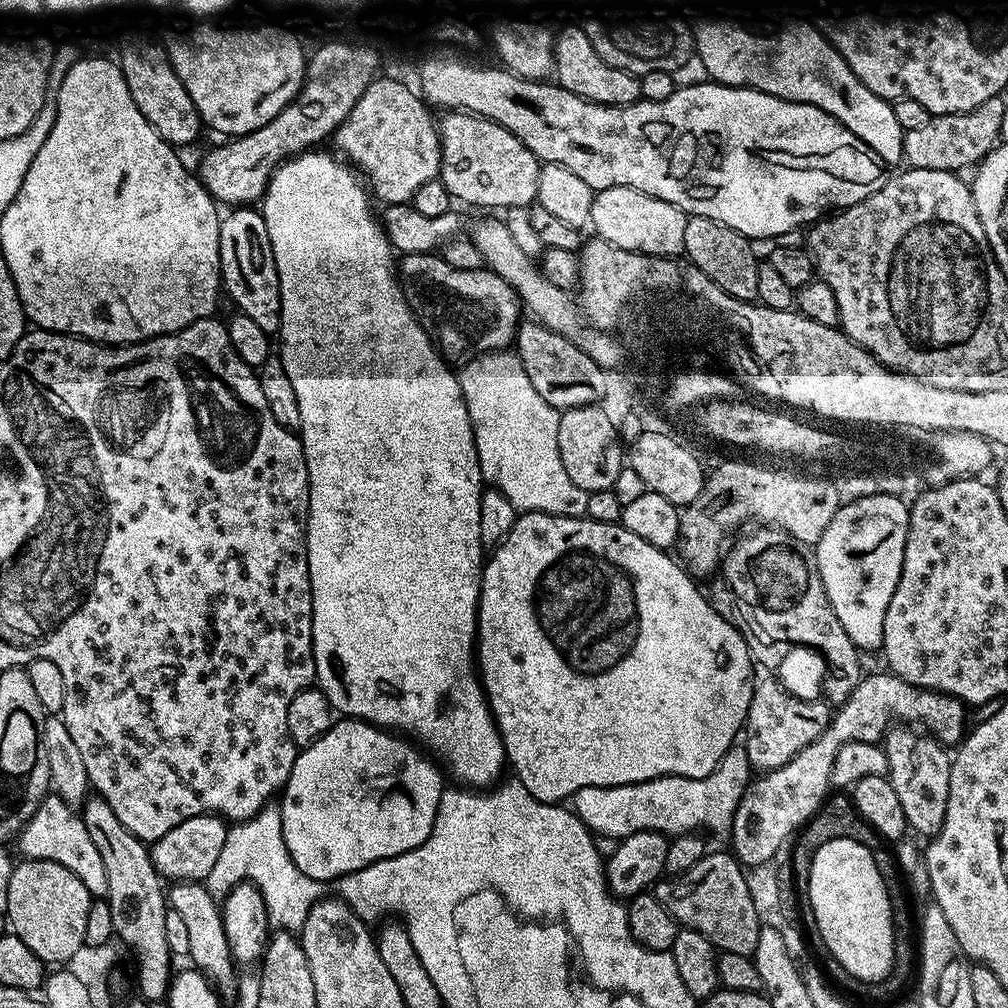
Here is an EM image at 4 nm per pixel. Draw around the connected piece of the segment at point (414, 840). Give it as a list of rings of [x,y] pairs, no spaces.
[[[340,718],[333,723],[331,730],[326,735],[313,741],[297,755],[294,766],[290,770],[290,778],[284,783],[282,795],[279,797],[281,800],[278,800],[278,807],[282,814],[282,838],[286,842],[288,857],[294,862],[294,866],[298,866],[298,870],[302,870],[305,878],[309,881],[332,880],[332,882],[336,882],[341,876],[348,876],[351,872],[362,870],[379,860],[394,858],[398,854],[406,854],[410,850],[422,846],[422,842],[426,842],[431,827],[434,826],[440,799],[446,791],[446,784],[444,784],[446,776],[441,765],[431,755],[428,755],[429,757],[423,756],[415,746],[417,747],[411,739],[405,738],[395,731],[385,730],[374,724],[367,724],[364,720]]]

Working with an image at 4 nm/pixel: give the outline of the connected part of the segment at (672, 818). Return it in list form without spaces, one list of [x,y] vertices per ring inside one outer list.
[[[736,742],[720,759],[718,767],[706,774],[706,778],[659,776],[646,782],[609,788],[586,786],[570,797],[570,804],[576,817],[597,837],[623,838],[639,832],[662,832],[669,838],[675,838],[699,833],[703,824],[708,832],[727,833],[753,776],[754,769],[743,743]]]

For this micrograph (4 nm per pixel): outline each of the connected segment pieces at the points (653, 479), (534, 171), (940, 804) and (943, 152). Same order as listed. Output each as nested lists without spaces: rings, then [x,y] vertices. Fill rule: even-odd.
[[[664,430],[659,432],[641,431],[639,438],[627,449],[626,464],[627,467],[633,468],[635,473],[642,478],[647,491],[657,492],[674,505],[687,506],[695,503],[697,498],[702,494],[706,479],[706,468],[700,465],[699,458],[686,445],[679,444],[674,437],[667,436],[666,432]]]
[[[452,112],[438,124],[441,162],[439,181],[451,199],[476,208],[535,205],[541,161],[525,144],[501,124],[464,112]]]
[[[908,726],[891,727],[885,733],[882,747],[887,754],[888,777],[894,786],[894,792],[898,794],[909,829],[914,832],[916,830],[924,838],[935,836],[944,825],[946,802],[949,800],[952,769],[949,751],[934,736]]]
[[[1003,99],[987,100],[969,112],[929,115],[924,126],[910,129],[904,134],[904,160],[909,167],[960,172],[962,168],[980,164],[981,160],[997,146],[1001,139],[1003,112],[1006,104]]]

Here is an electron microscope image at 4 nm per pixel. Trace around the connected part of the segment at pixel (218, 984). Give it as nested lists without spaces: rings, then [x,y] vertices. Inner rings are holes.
[[[181,880],[167,889],[166,899],[169,908],[173,908],[182,917],[190,937],[190,950],[187,959],[192,959],[191,967],[200,972],[212,984],[225,1001],[235,1001],[237,996],[237,961],[232,959],[230,942],[226,938],[224,913],[217,897],[208,893],[203,883],[194,880]]]

